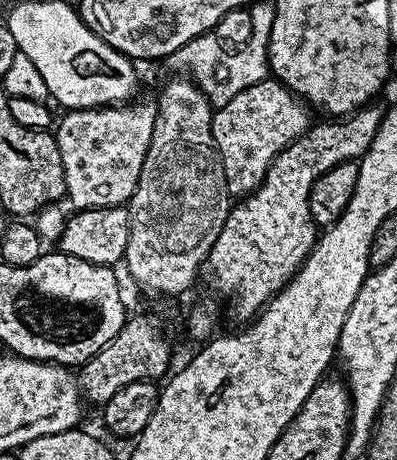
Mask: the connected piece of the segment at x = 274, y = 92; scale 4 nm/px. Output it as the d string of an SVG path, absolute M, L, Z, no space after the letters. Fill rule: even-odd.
M268 79L261 83L253 83L253 87L245 87L245 91L233 95L229 103L218 106L211 115L211 134L215 145L221 155L221 163L225 167L225 179L227 180L227 192L232 198L243 199L248 193L254 193L255 188L267 177L269 167L273 159L285 147L289 147L298 137L307 132L313 124L312 110L291 90L274 79Z

